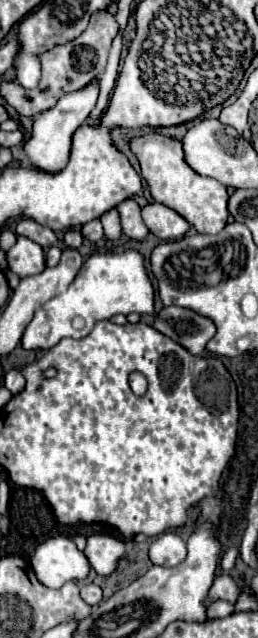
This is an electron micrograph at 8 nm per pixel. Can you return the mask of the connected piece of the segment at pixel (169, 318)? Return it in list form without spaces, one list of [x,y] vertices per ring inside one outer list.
[[[180,306],[162,308],[162,314],[154,316],[152,326],[192,354],[202,354],[208,340],[216,334],[216,324],[212,320]]]

